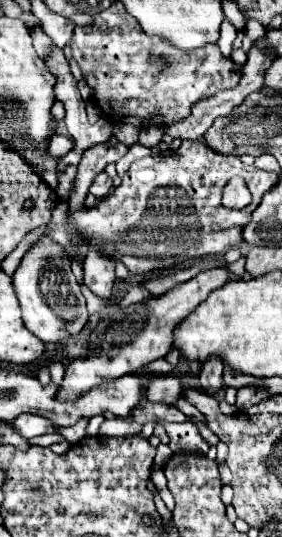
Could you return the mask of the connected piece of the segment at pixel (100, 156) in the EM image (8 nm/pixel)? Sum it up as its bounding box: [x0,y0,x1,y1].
[70,143,128,211]

